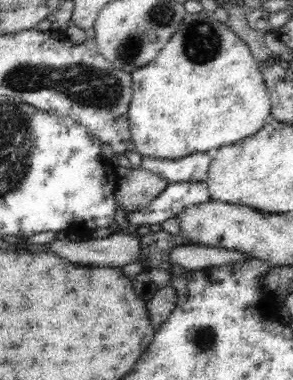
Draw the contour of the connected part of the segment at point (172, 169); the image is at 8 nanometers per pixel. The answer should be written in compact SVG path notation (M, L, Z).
M216 150L207 153L195 153L181 157L181 159L152 159L142 157L141 169L168 181L169 184L177 182L205 182L209 173L211 161Z

